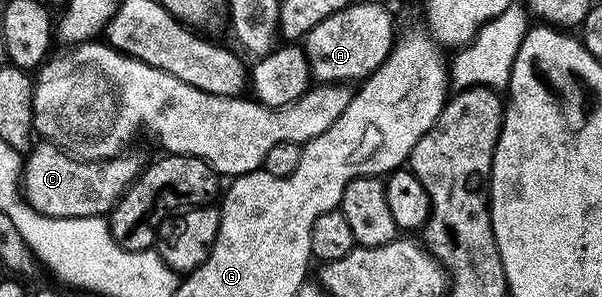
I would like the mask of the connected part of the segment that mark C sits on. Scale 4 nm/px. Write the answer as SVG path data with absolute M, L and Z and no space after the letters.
M36 142L26 152L21 168L22 198L26 206L32 207L44 219L106 216L141 170L138 157L131 154L116 155L99 163L87 163L83 159L72 159L65 155L61 148L52 143Z

